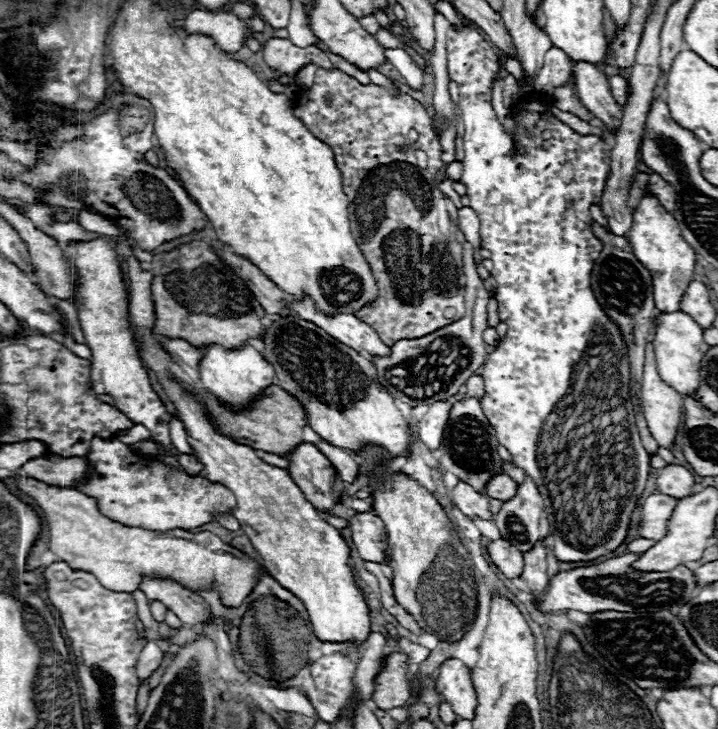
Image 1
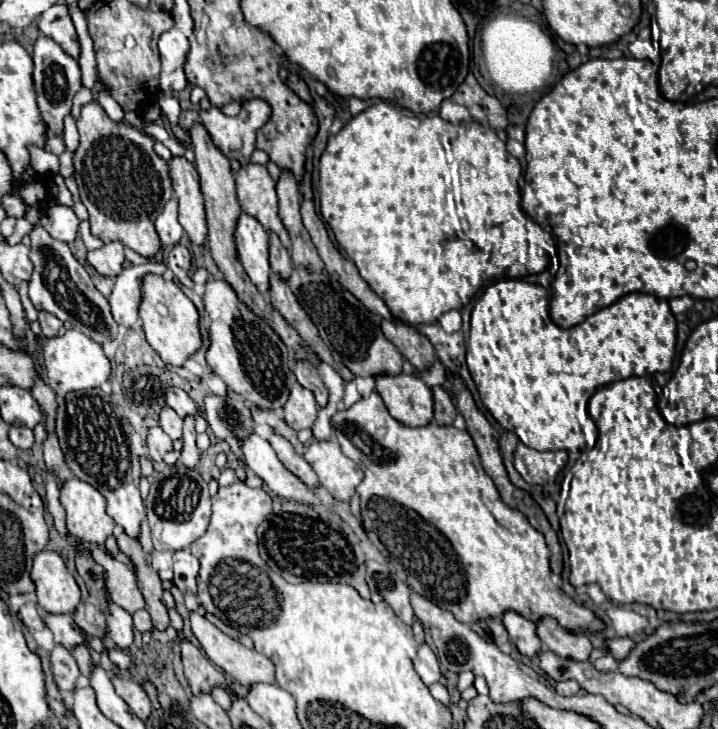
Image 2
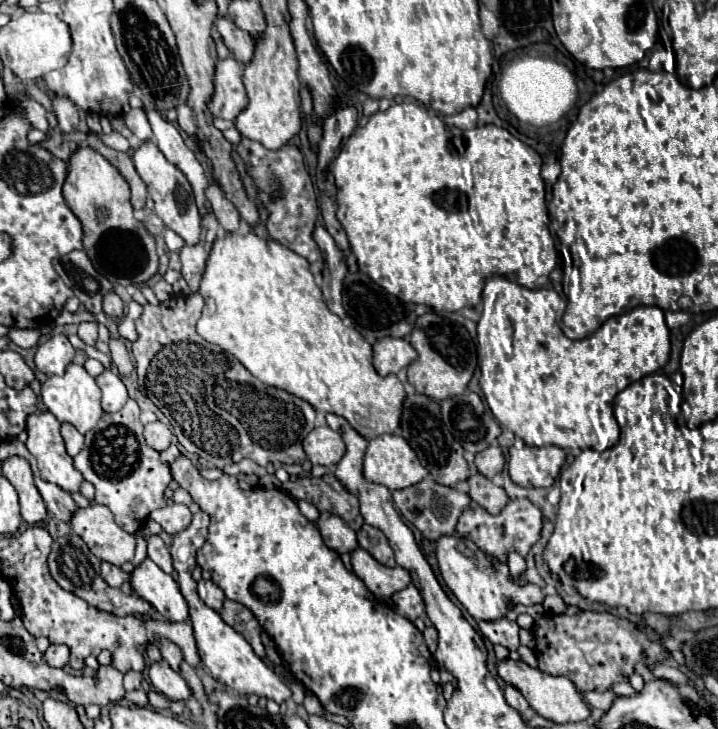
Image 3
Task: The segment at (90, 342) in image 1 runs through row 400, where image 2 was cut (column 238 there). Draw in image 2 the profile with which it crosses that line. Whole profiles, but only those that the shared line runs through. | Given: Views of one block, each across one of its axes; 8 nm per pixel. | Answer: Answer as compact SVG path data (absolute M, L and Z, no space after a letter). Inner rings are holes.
M254 98L254 100L248 100L248 102L242 106L240 114L234 116L234 118L224 116L222 110L218 110L218 108L210 108L208 112L202 112L202 110L196 112L196 122L202 124L202 126L208 130L210 140L214 142L214 146L216 146L226 158L234 158L234 160L238 160L238 162L244 166L244 164L250 162L250 154L254 152L256 130L258 130L262 124L268 122L268 116L270 116L270 106L268 106L264 100Z

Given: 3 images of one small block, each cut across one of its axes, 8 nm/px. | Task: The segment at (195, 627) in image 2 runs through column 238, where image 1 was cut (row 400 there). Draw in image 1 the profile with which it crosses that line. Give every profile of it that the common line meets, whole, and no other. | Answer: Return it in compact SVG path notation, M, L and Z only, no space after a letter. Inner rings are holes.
M646 348L644 380L642 380L642 410L650 434L662 448L674 448L678 426L684 418L682 394L672 390L658 374L654 350Z

